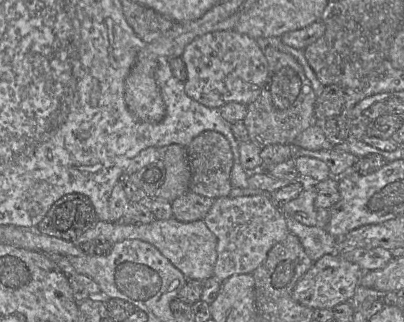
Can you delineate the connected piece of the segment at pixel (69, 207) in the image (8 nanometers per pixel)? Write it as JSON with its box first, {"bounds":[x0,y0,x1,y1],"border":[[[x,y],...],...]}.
{"bounds":[38,193,99,243],"border":[[[72,193],[59,199],[38,224],[38,231],[74,243],[82,234],[99,222],[96,210],[88,197]]]}

